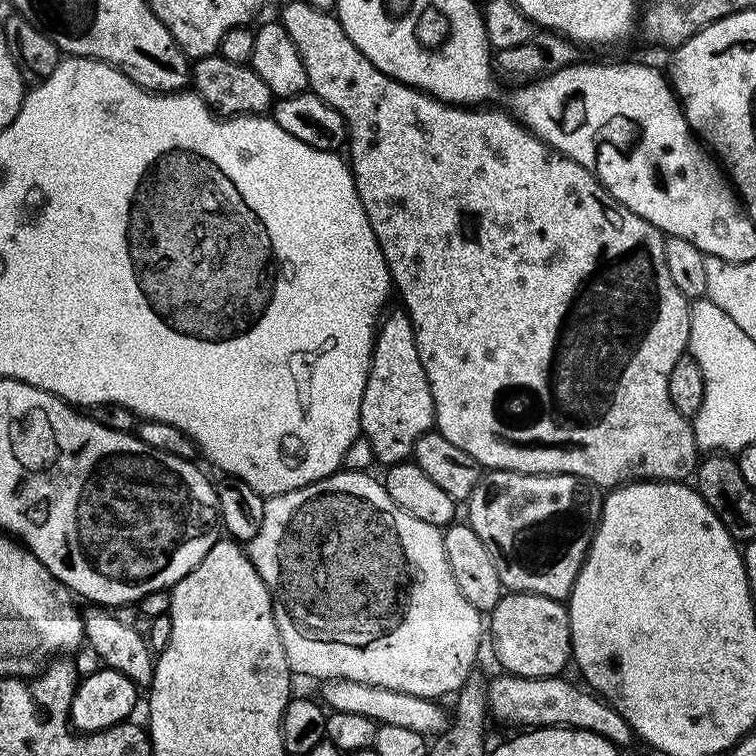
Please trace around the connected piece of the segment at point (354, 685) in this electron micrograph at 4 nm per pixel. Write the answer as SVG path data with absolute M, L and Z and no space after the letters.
M325 680L318 693L319 699L333 712L346 714L362 714L375 720L377 725L403 726L406 730L414 730L429 738L440 736L450 723L449 713L444 713L443 703L426 696L415 696L398 690L390 690L373 684L363 684L353 680Z

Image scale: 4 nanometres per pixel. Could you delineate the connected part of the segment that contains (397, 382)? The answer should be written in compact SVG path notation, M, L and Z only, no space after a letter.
M389 311L379 321L360 407L361 433L372 443L377 461L384 466L405 463L418 438L433 431L436 422L436 403L430 394L426 370L422 370L422 358L418 358L414 326L407 311L399 311Z

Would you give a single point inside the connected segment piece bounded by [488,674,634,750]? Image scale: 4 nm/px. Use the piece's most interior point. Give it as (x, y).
(549, 702)

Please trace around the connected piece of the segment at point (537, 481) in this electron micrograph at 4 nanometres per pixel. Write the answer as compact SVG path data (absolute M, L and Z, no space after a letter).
M489 471L481 475L474 494L466 501L466 522L492 550L500 571L500 581L508 592L529 592L551 600L567 601L572 587L588 557L588 547L600 524L602 492L595 484L580 476L556 473L554 476L535 476L529 472Z

